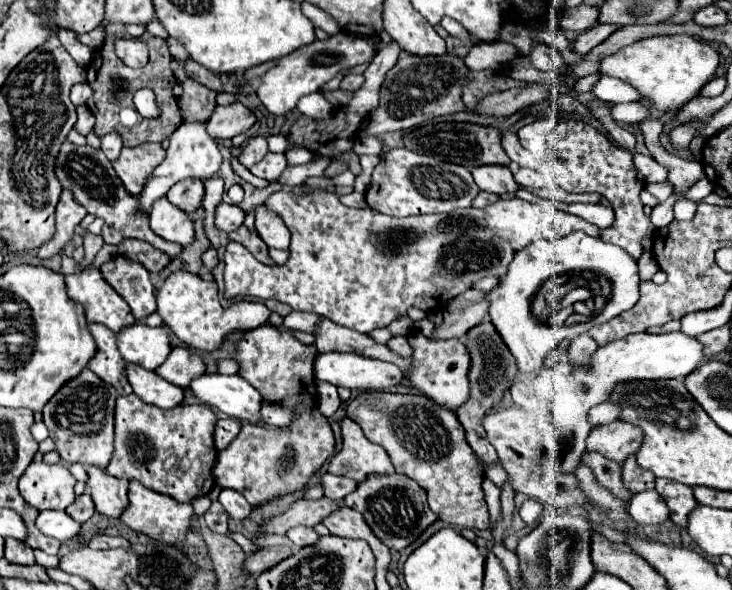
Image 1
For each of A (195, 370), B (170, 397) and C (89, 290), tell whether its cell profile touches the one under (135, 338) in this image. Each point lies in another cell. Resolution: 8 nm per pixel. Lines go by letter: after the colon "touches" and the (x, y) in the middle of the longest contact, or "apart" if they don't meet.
A: touches (165, 358)
B: touches (141, 366)
C: touches (127, 326)

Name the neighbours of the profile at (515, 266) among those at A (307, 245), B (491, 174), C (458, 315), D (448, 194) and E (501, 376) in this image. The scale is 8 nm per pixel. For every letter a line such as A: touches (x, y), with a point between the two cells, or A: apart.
A: touches (513, 257)
B: apart
C: touches (488, 305)
D: apart
E: touches (504, 344)

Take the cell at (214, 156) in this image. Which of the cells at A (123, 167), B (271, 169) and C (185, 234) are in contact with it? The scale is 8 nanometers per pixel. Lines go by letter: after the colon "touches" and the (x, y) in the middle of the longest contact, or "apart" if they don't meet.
A: touches (151, 174)
B: apart
C: touches (154, 201)

